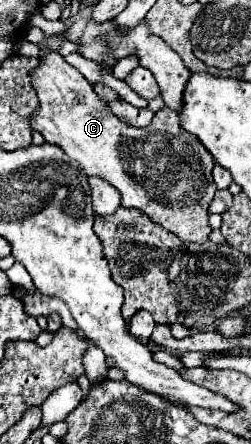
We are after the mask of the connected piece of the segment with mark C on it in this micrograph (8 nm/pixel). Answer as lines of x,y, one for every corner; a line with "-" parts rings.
48,53
40,61
40,67
32,73
32,85
40,99
40,109
30,117
30,125
34,131
42,133
44,139
52,145
62,147
70,159
78,161
86,175
96,175
110,185
114,185
122,195
122,207
134,207
142,211
150,221
158,223
166,231
178,235
184,243
204,243
210,237
208,225
208,205
216,193
216,183
212,179
214,159
210,151
198,141
196,135
188,133
180,127
180,115
170,107
162,107
152,123
144,129
130,127
122,123
116,115
110,113
106,101
94,93
92,85
86,77
72,65
64,61
58,53

